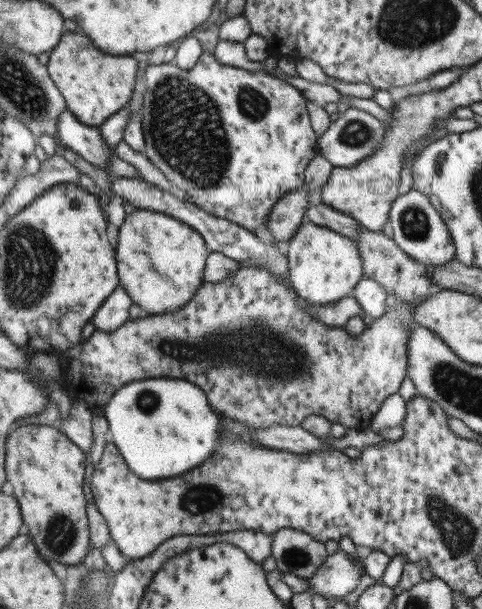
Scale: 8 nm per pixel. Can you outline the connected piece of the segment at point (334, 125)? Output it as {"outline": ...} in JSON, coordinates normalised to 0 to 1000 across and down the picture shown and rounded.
{"outline":[[[724,176],[697,197],[685,200],[670,222],[658,232],[660,250],[693,274],[730,274],[745,263],[774,253],[790,235],[801,207],[770,187],[741,177]]]}

